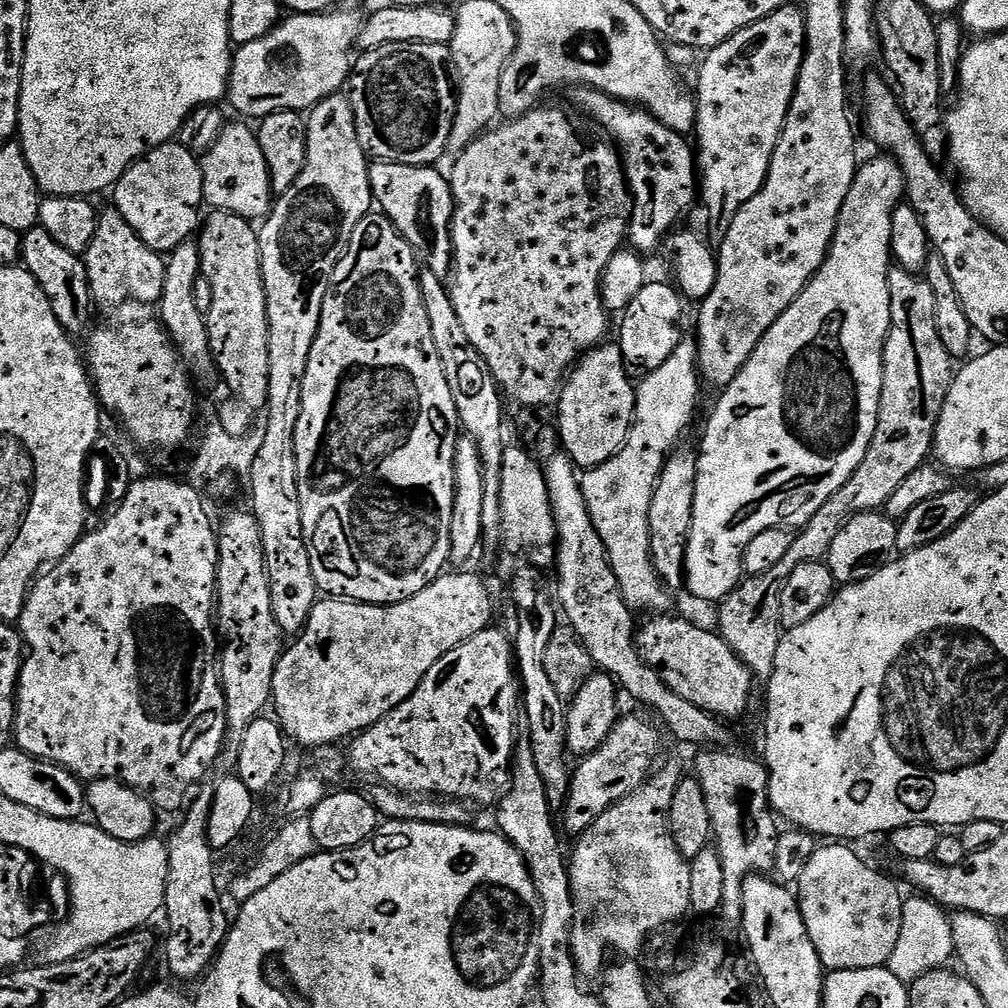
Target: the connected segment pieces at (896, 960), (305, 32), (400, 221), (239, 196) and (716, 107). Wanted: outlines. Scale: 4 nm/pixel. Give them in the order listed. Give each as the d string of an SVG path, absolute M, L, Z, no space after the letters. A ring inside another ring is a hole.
M919 894L909 895L902 906L902 930L898 930L898 943L894 946L894 954L890 954L886 965L906 986L916 983L918 978L943 969L949 959L953 959L956 947L949 913Z
M345 6L339 10L311 12L305 16L289 15L262 38L249 44L241 44L232 58L232 73L228 79L227 103L232 103L236 112L244 116L263 118L275 112L299 112L311 110L327 96L337 95L343 84L353 75L352 51L357 51L362 27L362 16Z
M376 160L368 169L370 186L372 187L373 201L378 205L379 211L387 216L388 221L394 225L412 245L426 263L427 271L438 274L444 278L449 275L453 267L452 262L452 212L456 203L452 197L452 186L447 175L439 172L439 167L425 166L423 164L396 164L392 160Z
M225 123L218 138L200 160L204 199L209 209L238 214L249 222L267 217L274 203L270 170L262 155L260 137L244 124Z
M790 2L774 14L738 30L738 34L711 49L699 65L700 81L694 84L694 155L698 200L704 203L712 228L727 228L734 214L766 182L804 61L805 38L803 11Z

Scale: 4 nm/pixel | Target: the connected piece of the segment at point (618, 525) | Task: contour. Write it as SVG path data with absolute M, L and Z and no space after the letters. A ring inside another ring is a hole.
M695 339L681 340L678 350L666 358L659 370L635 385L636 413L622 450L610 462L587 469L580 481L594 528L606 546L608 561L618 578L622 598L636 614L664 614L671 609L668 608L672 604L668 597L670 589L656 572L650 554L650 502L664 464L681 443L680 435L691 426L700 400L702 373L696 359L696 345Z

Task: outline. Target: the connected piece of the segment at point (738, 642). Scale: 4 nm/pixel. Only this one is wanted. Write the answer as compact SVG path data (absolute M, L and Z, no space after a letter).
M896 266L888 273L890 282L890 330L884 343L884 381L882 382L882 394L880 395L880 409L878 410L878 426L874 430L874 438L866 450L866 458L862 458L862 466L854 470L854 474L838 490L838 494L830 494L826 502L822 502L822 510L814 514L803 528L799 529L792 537L792 545L785 556L778 561L766 574L748 576L741 580L740 585L728 595L719 605L720 625L718 631L722 639L732 647L734 654L742 658L742 662L752 672L757 681L766 682L772 676L774 658L778 654L778 646L782 635L780 622L780 603L782 602L782 590L786 578L798 570L806 562L824 560L827 557L830 546L834 546L834 538L838 538L838 530L863 512L874 512L883 509L887 505L890 494L914 474L929 459L934 448L936 439L936 427L938 418L942 414L942 406L946 402L946 394L952 385L954 375L954 359L947 352L946 346L942 346L942 338L938 338L938 326L934 322L934 290L930 290L928 281L923 275L908 272L904 268Z

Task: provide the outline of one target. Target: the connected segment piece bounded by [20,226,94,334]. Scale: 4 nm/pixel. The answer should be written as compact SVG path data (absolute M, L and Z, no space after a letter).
M39 226L23 233L20 258L23 267L27 268L29 274L42 286L50 302L50 310L54 310L54 318L58 318L60 325L70 334L84 331L87 333L93 323L91 320L94 305L83 259L77 253L58 246L58 242L54 242L54 238L50 238L50 234L46 234L46 230Z

